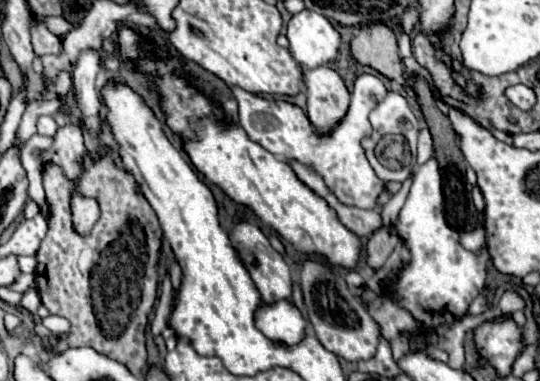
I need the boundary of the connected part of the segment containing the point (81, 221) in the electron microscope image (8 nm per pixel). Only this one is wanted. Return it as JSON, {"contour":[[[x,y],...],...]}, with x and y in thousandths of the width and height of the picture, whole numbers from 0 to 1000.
{"contour":[[[133,509],[130,520],[130,551],[133,551],[133,598],[148,619],[163,619],[174,583],[185,567],[181,530],[174,520],[159,520],[148,509]]]}

